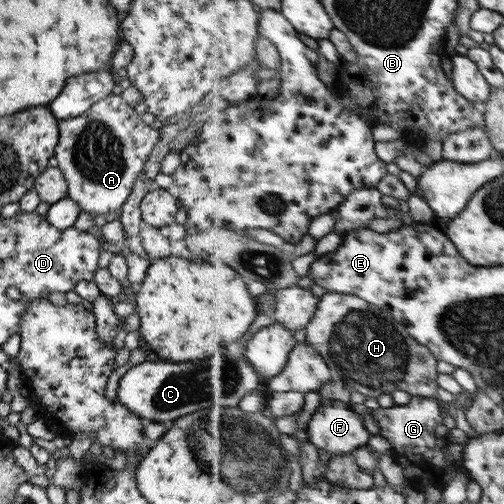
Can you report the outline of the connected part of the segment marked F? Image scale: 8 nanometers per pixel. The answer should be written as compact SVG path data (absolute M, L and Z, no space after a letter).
M341 400L323 401L308 430L312 442L332 457L354 453L370 444L373 436L364 418L352 410L352 403Z

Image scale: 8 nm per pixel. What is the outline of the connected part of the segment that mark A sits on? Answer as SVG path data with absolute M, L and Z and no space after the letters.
M113 94L94 103L83 115L61 120L57 125L59 141L54 157L67 182L67 196L82 211L95 216L120 211L152 149L159 143L160 129L144 123L133 106L121 95Z

